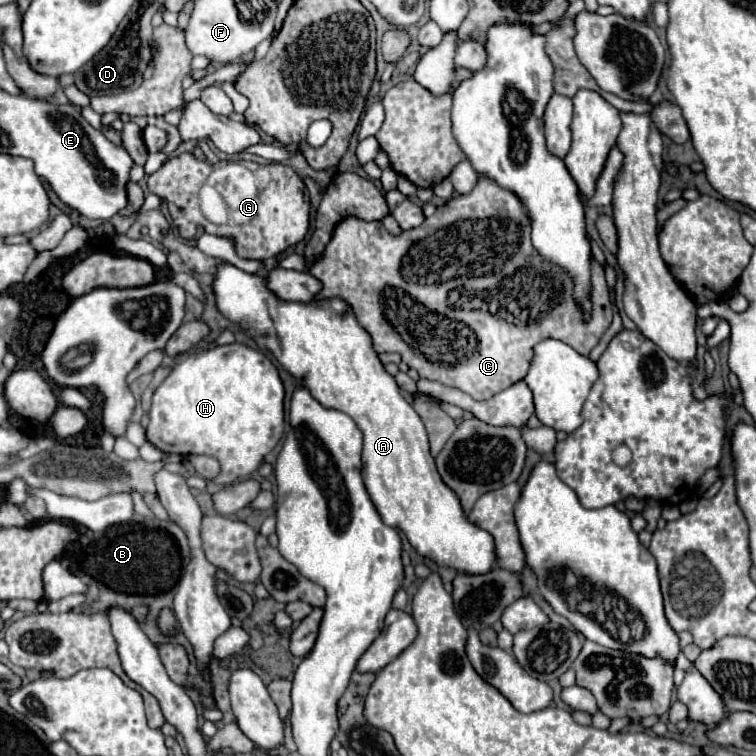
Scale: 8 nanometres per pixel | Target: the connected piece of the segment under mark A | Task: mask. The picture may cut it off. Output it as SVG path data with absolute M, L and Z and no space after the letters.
M233 265L219 267L213 281L213 289L217 293L217 307L225 317L255 335L257 343L267 347L297 381L305 383L305 387L323 407L343 411L357 423L359 431L363 433L361 473L369 497L377 507L381 519L387 525L401 529L411 547L419 553L419 557L429 559L437 567L449 567L463 575L491 573L497 567L493 535L465 517L457 493L443 483L435 467L435 459L431 457L429 435L421 417L417 415L413 405L401 395L395 379L383 369L381 361L377 359L377 353L371 347L371 337L367 335L367 331L359 327L351 313L345 313L347 305L341 299L331 299L325 303L311 301L307 305L277 301L277 297L265 287L263 277L249 275Z

